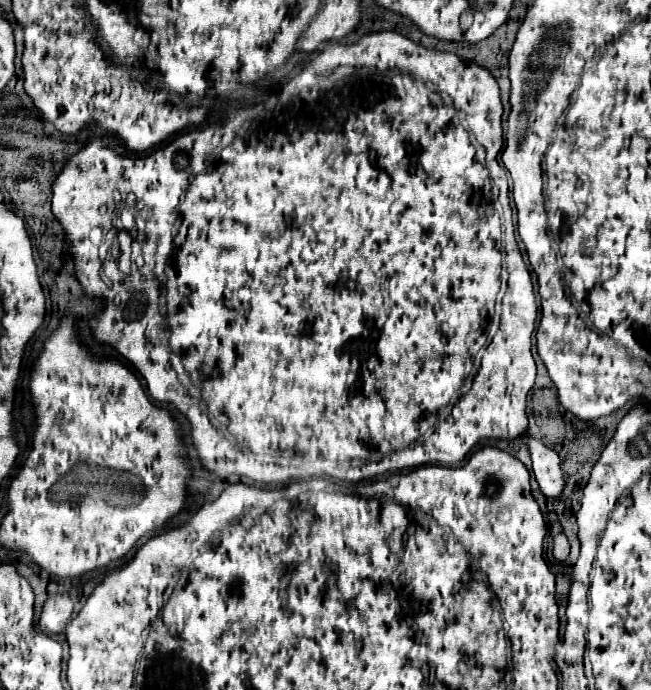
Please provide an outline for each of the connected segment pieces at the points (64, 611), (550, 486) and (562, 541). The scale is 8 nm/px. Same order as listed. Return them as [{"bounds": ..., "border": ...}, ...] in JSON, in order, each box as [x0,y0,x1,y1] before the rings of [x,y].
[{"bounds":[40,595,72,633],"border":[[[58,595],[58,597],[52,597],[44,603],[42,607],[42,615],[40,615],[40,627],[48,633],[62,633],[70,615],[72,615],[72,601],[70,597],[64,597],[64,595]]]},{"bounds":[528,439,566,499],"border":[[[528,439],[528,447],[532,455],[532,469],[540,485],[540,491],[548,499],[560,499],[566,487],[566,475],[562,471],[560,455],[552,447],[536,439]]]},{"bounds":[552,533,570,561],"border":[[[558,533],[558,535],[554,537],[554,549],[552,549],[552,555],[554,555],[554,559],[558,559],[558,561],[566,561],[568,553],[570,553],[568,537],[566,537],[564,533]]]}]

